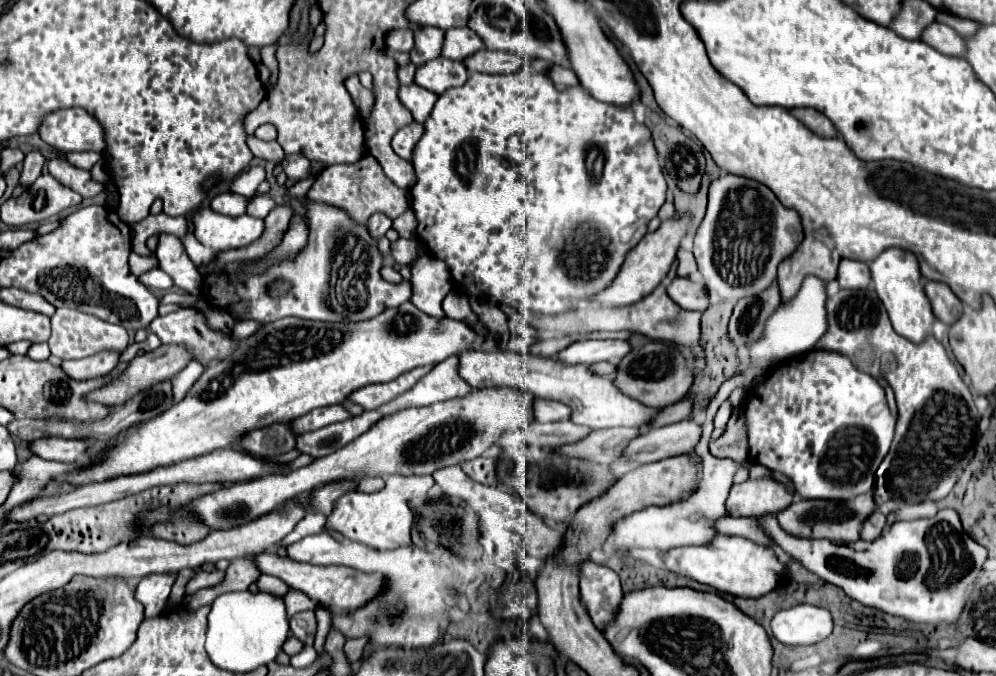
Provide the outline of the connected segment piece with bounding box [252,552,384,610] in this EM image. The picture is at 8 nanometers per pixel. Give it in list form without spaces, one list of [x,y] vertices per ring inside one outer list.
[[[260,552],[252,560],[260,568],[260,572],[282,578],[288,586],[306,592],[314,602],[320,602],[332,610],[360,608],[366,600],[374,598],[384,586],[384,578],[380,574],[364,574],[348,566],[318,566],[308,562],[296,562],[286,554],[280,556],[278,552]]]

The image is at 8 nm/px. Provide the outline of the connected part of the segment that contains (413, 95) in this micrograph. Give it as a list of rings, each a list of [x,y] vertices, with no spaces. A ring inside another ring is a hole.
[[[410,84],[410,86],[400,86],[400,102],[412,112],[414,120],[424,124],[426,118],[430,116],[436,100],[438,100],[438,94],[426,90],[426,88],[420,88],[418,84]]]

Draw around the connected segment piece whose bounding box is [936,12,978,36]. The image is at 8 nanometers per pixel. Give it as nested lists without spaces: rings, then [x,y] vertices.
[[[936,14],[936,20],[938,22],[944,22],[946,26],[954,28],[960,36],[972,36],[978,28],[978,24],[974,20],[964,20],[964,18],[958,18],[958,16],[952,16],[952,14]]]

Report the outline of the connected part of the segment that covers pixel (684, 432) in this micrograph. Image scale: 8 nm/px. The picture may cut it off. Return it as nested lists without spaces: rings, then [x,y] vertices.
[[[682,420],[672,426],[654,428],[646,434],[636,436],[620,454],[616,462],[608,466],[608,470],[620,478],[632,468],[638,468],[642,464],[658,462],[664,458],[680,456],[696,448],[698,440],[702,436],[702,426],[694,420]]]

